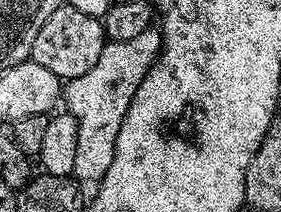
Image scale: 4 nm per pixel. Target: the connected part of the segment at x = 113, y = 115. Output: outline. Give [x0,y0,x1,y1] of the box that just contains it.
[68,27,161,185]

